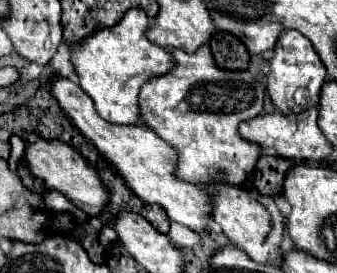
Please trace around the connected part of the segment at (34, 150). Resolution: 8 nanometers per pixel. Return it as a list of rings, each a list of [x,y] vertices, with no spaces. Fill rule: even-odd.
[[[40,140],[26,142],[26,150],[22,156],[28,172],[40,180],[44,180],[46,190],[56,190],[64,194],[74,206],[84,210],[90,216],[96,216],[102,212],[104,204],[108,202],[108,192],[102,186],[102,180],[98,172],[80,156],[80,152],[60,140]]]

